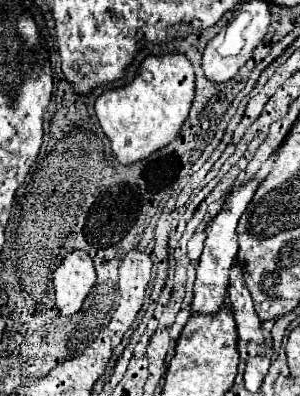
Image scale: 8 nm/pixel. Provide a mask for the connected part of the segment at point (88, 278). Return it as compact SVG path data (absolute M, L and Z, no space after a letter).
M72 252L54 270L56 306L62 316L74 316L80 312L90 288L96 282L96 270L86 252Z

